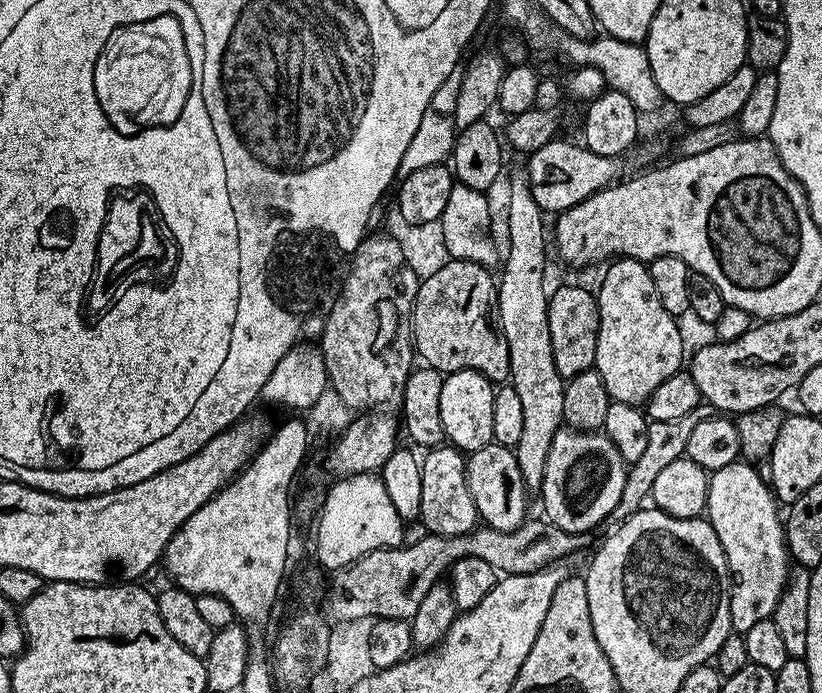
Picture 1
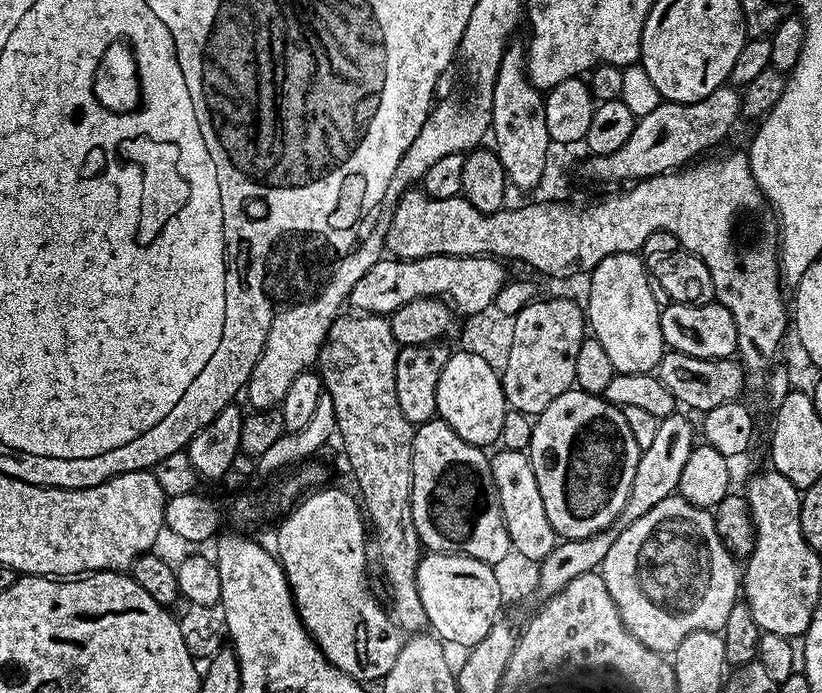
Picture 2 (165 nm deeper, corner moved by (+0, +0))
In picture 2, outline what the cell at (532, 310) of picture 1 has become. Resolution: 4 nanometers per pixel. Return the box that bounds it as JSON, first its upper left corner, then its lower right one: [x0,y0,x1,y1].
[491,40,552,190]

